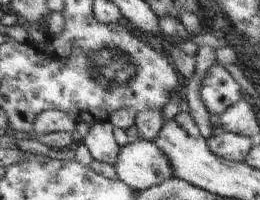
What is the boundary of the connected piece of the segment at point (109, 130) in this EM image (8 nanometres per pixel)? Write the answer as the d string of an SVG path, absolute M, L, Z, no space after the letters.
M109 120L107 122L93 122L91 128L89 128L89 134L83 138L81 144L87 146L87 150L91 152L93 160L99 160L99 162L107 162L111 166L117 164L117 158L119 158L119 152L121 152L121 146L115 142L115 124L111 124Z

